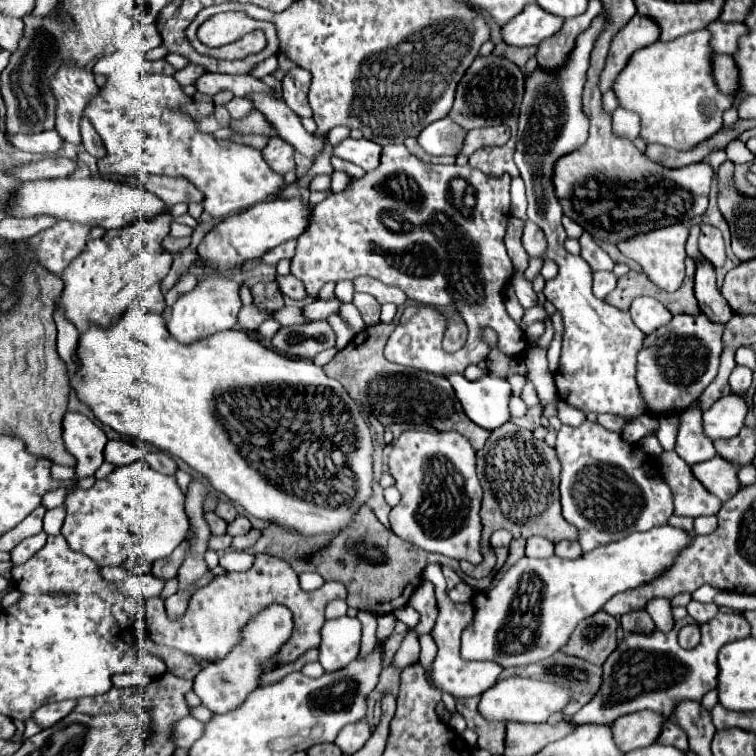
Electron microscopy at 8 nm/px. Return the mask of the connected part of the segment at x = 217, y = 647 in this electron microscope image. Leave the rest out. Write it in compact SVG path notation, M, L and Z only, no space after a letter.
M254 553L254 565L244 573L224 573L214 577L208 585L200 587L196 595L192 597L192 603L188 605L186 613L172 621L168 625L168 617L164 615L162 599L152 597L144 603L146 607L146 629L152 637L152 641L162 641L164 647L180 649L182 653L188 653L198 659L206 661L220 661L224 659L236 645L242 641L242 629L246 623L256 617L260 611L270 607L272 603L284 605L292 611L294 617L294 629L290 639L280 647L280 651L264 663L264 671L274 671L280 665L296 661L300 655L304 655L308 649L314 649L320 645L320 627L324 625L324 605L332 599L346 599L346 589L342 583L324 583L320 589L306 593L298 585L298 575L292 569L292 565L276 555L268 553Z

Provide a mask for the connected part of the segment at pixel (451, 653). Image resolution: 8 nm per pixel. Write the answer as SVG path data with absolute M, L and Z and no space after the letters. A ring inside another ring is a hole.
M428 565L424 569L422 577L434 583L438 611L440 611L436 625L434 625L434 641L438 645L438 653L436 653L436 659L432 663L432 669L430 669L430 679L434 681L434 685L440 691L446 691L458 699L466 699L466 697L474 697L474 695L484 693L488 687L492 687L498 681L502 667L496 663L490 663L490 661L464 661L460 657L460 635L472 619L472 605L470 603L458 605L458 603L450 601L450 597L446 595L446 581L444 581L444 575L440 571L440 565Z

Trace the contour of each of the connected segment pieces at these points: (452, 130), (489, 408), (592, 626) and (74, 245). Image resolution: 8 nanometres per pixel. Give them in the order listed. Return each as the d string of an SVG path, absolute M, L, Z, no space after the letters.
M444 117L424 127L416 141L430 155L458 155L464 137L466 131L460 125L452 123L452 119Z
M460 373L448 375L464 413L480 427L492 431L510 419L508 399L512 395L510 383L492 375L484 375L478 381L468 381Z
M598 611L576 625L568 643L560 651L592 665L602 665L616 649L616 627L618 623L612 615Z
M58 221L54 227L34 235L30 239L30 247L36 247L38 263L42 267L54 275L62 275L62 271L84 251L88 237L88 225L76 221Z

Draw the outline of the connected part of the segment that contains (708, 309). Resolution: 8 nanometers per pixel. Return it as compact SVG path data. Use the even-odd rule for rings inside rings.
M694 259L696 263L696 299L700 303L702 313L708 315L708 319L716 323L728 323L728 319L734 315L728 307L728 301L722 297L718 285L716 285L716 269L706 259Z

